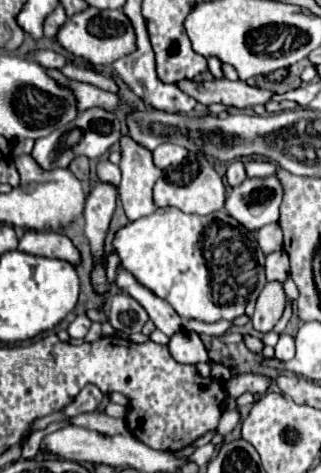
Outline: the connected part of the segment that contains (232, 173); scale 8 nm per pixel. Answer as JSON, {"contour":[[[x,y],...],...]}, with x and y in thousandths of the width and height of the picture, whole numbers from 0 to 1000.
{"contour":[[[735,338],[735,342],[723,342],[723,347],[710,351],[710,359],[704,359],[704,381],[710,381],[710,389],[717,389],[723,397],[741,393],[741,389],[754,389],[754,385],[766,381],[760,347],[754,347],[748,338]]]}

